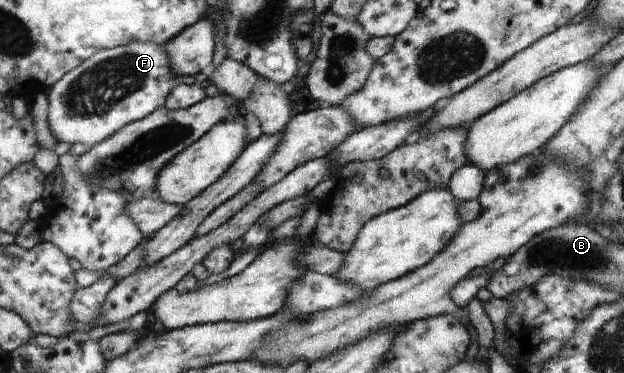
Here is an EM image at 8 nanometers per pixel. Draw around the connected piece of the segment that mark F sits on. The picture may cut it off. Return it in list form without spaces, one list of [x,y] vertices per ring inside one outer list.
[[[132,41],[119,47],[105,48],[90,55],[81,66],[71,70],[46,91],[48,97],[48,127],[53,138],[68,145],[94,145],[96,141],[110,138],[126,125],[139,121],[160,107],[165,106],[170,91],[176,85],[170,55],[164,44],[152,41]]]

